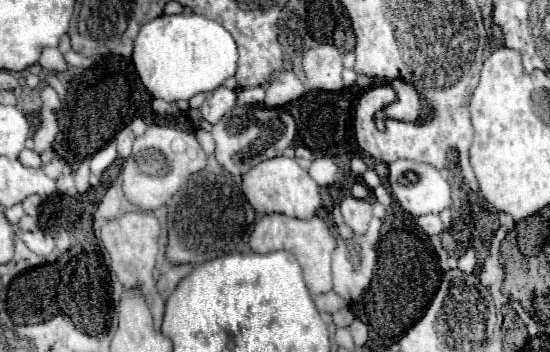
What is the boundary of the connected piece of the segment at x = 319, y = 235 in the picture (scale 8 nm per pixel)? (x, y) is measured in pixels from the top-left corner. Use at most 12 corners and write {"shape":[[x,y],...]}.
{"shape":[[264,215],[254,253],[290,251],[312,295],[332,289],[336,237],[320,219]]}

